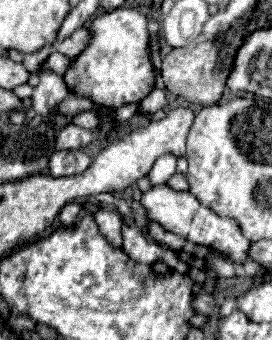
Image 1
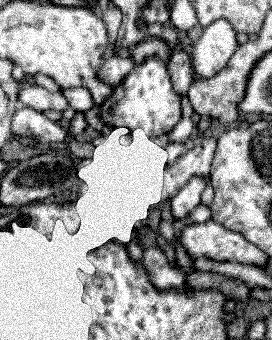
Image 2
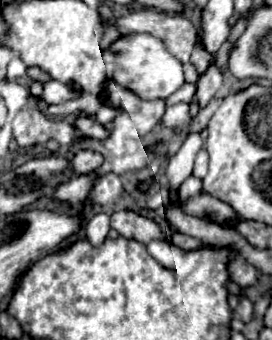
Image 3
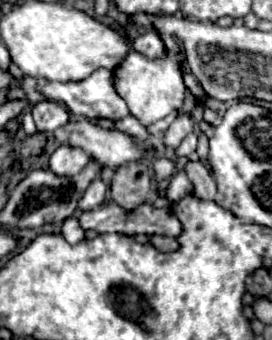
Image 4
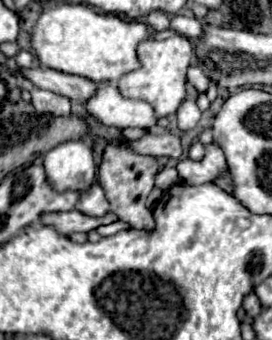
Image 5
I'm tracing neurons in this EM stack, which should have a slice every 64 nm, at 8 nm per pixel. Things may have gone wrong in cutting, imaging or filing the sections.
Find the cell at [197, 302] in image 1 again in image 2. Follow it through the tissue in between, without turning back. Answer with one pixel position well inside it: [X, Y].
[236, 329]

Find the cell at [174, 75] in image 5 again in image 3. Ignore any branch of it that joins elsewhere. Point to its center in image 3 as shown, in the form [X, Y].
[140, 63]

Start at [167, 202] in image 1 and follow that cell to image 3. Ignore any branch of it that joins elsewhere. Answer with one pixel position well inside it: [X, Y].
[205, 206]

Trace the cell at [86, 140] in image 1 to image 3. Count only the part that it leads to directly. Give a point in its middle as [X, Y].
[85, 162]

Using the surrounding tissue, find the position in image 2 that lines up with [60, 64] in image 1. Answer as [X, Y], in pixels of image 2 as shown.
[90, 99]

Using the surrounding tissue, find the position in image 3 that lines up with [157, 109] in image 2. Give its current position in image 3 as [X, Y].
[155, 73]

